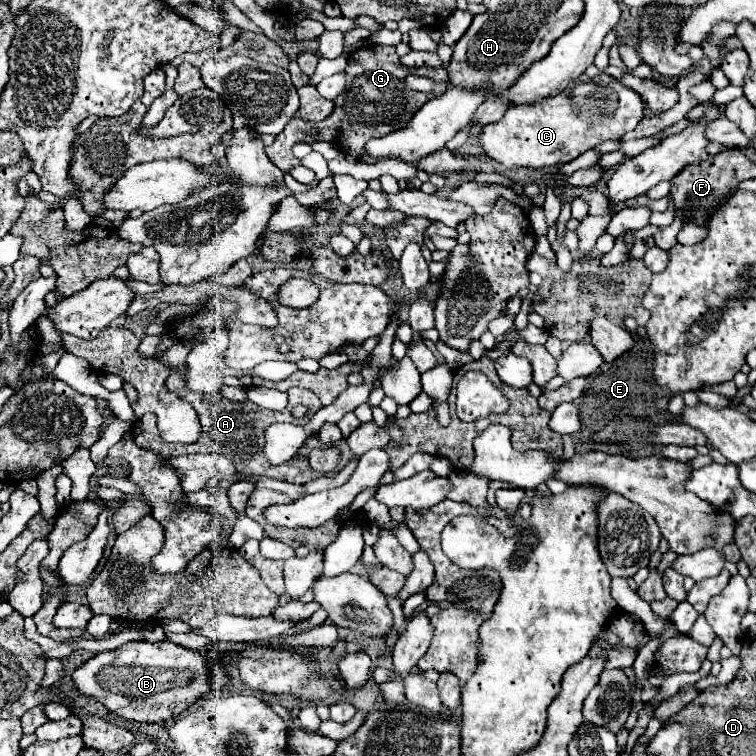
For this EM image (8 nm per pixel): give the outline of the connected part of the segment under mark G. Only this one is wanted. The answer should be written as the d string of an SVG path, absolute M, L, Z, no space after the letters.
M364 46L360 50L354 50L348 56L348 68L346 68L346 90L334 100L336 108L334 112L318 122L318 124L310 124L304 122L302 118L292 118L286 128L276 136L272 146L266 146L266 156L270 158L272 164L276 164L282 172L290 172L290 168L298 166L300 160L294 158L292 154L292 146L296 142L306 142L312 144L316 140L326 140L326 142L334 142L338 144L338 148L346 154L354 154L356 160L360 160L362 156L366 156L364 146L370 138L380 138L386 136L390 132L394 132L400 124L400 128L404 128L410 118L432 98L440 96L446 88L448 88L448 80L444 76L444 80L436 80L436 86L432 92L416 92L410 90L404 84L404 78L408 74L446 74L446 68L418 68L418 72L406 68L400 64L400 58L396 54L394 46Z

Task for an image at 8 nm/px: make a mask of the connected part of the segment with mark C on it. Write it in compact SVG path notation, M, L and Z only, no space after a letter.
M582 74L580 78L574 80L574 86L568 86L558 96L538 100L534 104L514 106L504 114L502 120L486 124L482 128L482 134L478 136L478 144L488 158L504 164L506 168L534 168L534 170L552 168L556 164L572 162L586 150L596 148L606 140L620 140L622 134L638 126L642 116L644 116L644 102L642 96L638 96L638 92L622 86L618 80L606 74L600 74L596 78L588 78L586 74Z

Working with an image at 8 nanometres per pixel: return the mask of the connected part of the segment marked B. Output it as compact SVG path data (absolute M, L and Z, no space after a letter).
M128 642L122 650L100 652L74 670L74 684L84 696L100 700L110 712L136 722L164 722L180 716L200 696L212 688L212 668L208 658L196 650L162 642Z

